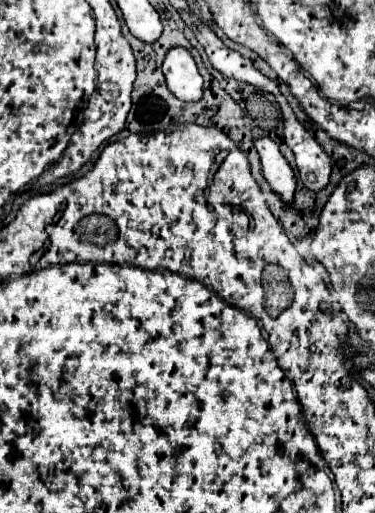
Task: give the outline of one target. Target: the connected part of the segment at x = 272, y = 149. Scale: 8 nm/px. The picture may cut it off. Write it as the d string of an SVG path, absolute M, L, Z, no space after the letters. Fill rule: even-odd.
M264 136L264 138L256 138L254 146L260 154L264 178L268 180L272 190L276 194L280 194L280 198L284 202L292 202L296 180L294 180L294 172L292 172L290 164L286 162L282 152L278 150L278 144L272 138Z

